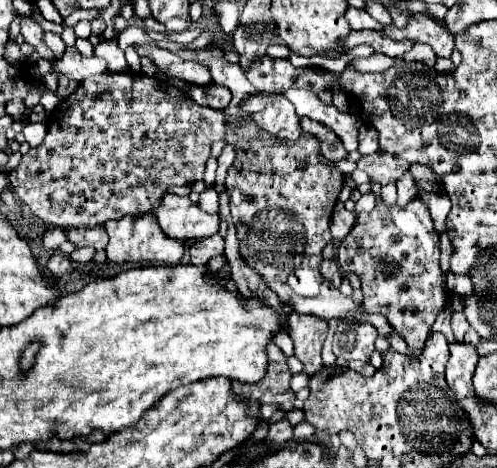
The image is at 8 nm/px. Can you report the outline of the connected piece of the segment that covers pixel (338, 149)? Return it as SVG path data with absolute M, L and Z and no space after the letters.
M307 117L301 119L301 127L303 131L315 135L321 143L321 153L325 159L329 161L337 161L337 159L345 159L347 157L347 151L341 143L341 139L337 139L337 135L333 135L333 131L329 131L329 127L317 123L317 121L311 121Z

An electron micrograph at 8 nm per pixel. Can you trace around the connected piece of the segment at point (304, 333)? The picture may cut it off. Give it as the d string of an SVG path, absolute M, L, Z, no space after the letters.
M291 313L289 337L295 343L295 357L303 363L305 373L315 375L323 367L321 347L327 337L327 321L313 315Z

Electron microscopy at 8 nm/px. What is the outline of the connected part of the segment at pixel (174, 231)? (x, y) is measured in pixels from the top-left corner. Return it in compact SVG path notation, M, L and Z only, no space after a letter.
M167 193L153 213L165 235L173 239L203 239L219 231L219 215L205 213L189 197Z

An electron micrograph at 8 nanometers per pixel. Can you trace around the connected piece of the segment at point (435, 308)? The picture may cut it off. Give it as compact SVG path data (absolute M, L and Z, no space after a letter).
M421 197L409 201L405 207L397 207L397 203L389 207L385 203L377 203L371 213L359 213L355 219L355 227L337 249L337 263L345 275L349 271L355 271L361 277L365 311L385 315L397 335L401 335L411 349L423 349L435 317L447 303L447 287L445 273L439 265L439 233Z

